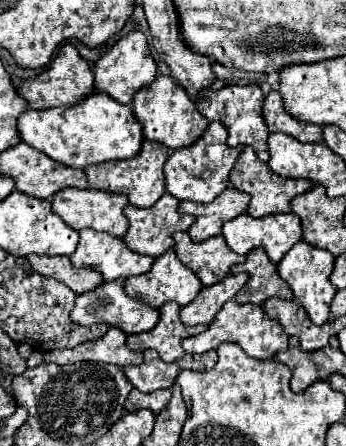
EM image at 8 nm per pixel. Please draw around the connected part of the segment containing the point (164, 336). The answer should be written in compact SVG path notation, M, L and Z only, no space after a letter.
M165 302L161 306L161 318L159 318L157 326L149 332L127 336L127 348L133 352L143 352L143 350L151 348L165 362L173 362L173 360L181 358L185 354L181 348L181 340L207 330L207 326L201 324L201 326L187 328L179 320L179 310L181 310L179 304Z

